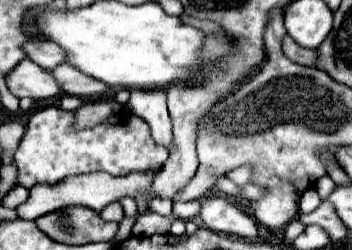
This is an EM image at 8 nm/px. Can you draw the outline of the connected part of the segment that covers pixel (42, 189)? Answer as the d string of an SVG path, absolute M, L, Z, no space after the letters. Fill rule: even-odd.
M155 170L135 172L135 174L129 174L123 178L115 178L111 174L79 174L79 176L65 178L63 182L57 182L57 184L35 184L29 190L29 198L17 206L17 216L23 220L35 220L43 214L55 212L65 206L87 206L91 210L101 212L109 202L119 202L125 196L137 198L139 194L145 196L147 202L151 202L151 184L153 184L155 176L157 176Z

